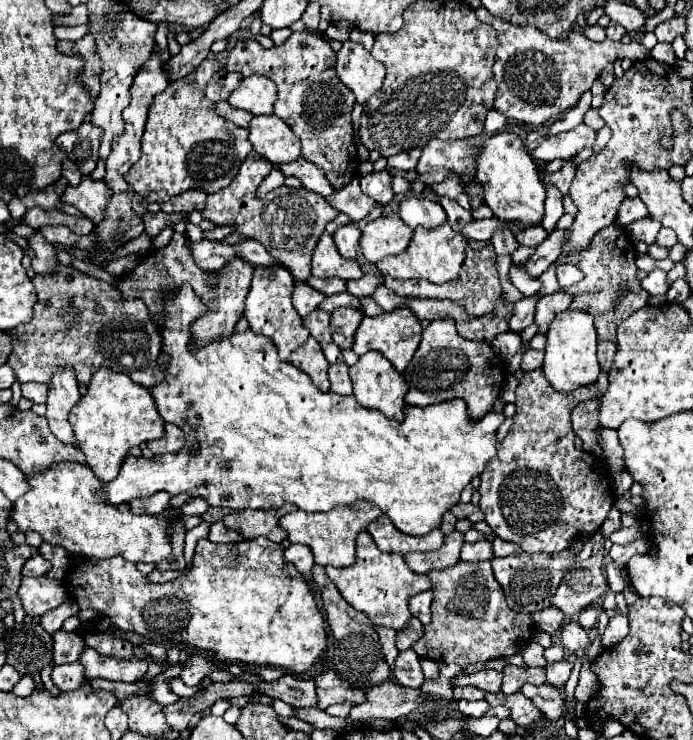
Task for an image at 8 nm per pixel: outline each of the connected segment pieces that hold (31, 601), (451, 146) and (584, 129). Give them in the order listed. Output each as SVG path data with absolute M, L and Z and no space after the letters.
M22 578L18 588L24 612L28 616L44 616L68 600L68 588L64 580L54 578Z
M430 140L428 146L424 146L416 166L418 180L422 184L438 184L452 174L472 176L476 172L474 158L478 152L480 148L470 144L470 140Z
M580 124L574 130L546 138L532 152L532 156L534 160L546 160L546 162L552 162L556 158L570 158L578 154L582 148L592 148L594 140L596 140L596 130L592 130L586 124Z

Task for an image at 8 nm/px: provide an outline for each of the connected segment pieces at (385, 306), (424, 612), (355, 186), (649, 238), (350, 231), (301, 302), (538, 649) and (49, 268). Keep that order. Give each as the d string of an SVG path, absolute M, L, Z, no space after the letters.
M378 286L376 288L376 292L372 294L372 298L380 304L380 308L382 310L394 310L394 308L398 308L398 306L404 306L408 300L412 300L412 298L408 298L408 296L396 296L392 290L388 290L386 286Z
M428 590L428 592L422 592L422 594L414 596L414 598L410 598L408 608L410 608L410 612L412 612L422 624L428 624L430 618L432 618L430 604L432 604L432 592Z
M354 176L350 180L350 184L346 184L342 190L336 190L328 198L328 202L338 212L344 212L354 222L366 218L374 210L374 206L376 206L376 200L372 200L372 198L368 198L368 196L364 196L360 192L360 178L358 176Z
M648 216L648 218L642 218L642 220L638 220L638 222L632 222L632 224L628 226L628 232L632 234L634 240L642 240L642 242L646 242L646 244L654 244L660 226L662 226L660 222L656 222L654 218Z
M352 224L338 228L338 232L334 234L334 242L336 242L338 252L348 260L358 260L360 236L362 236L362 232Z
M298 282L294 286L294 294L292 294L292 302L296 312L304 318L308 316L312 310L318 308L318 304L324 300L326 296L322 292L316 292L314 288L310 288L306 282Z
M534 640L522 650L522 656L524 656L526 666L530 666L530 668L536 668L536 666L544 668L544 666L546 666L546 660L544 660L544 648L542 648L538 642L534 642Z
M36 232L36 236L32 236L28 240L30 244L30 250L34 252L34 258L32 258L32 270L36 274L40 272L56 272L56 264L58 264L58 258L56 258L56 248L52 244L48 244L40 232Z

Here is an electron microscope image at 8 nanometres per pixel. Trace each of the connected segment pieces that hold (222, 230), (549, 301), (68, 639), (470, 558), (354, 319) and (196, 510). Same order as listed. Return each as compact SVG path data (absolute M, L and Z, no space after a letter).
M234 226L217 227L212 231L204 231L204 239L210 241L220 241L221 239L234 233L235 231L236 228Z
M554 292L548 296L540 296L540 300L536 304L536 316L534 316L534 324L538 324L538 334L546 334L548 324L552 324L552 320L560 312L570 308L570 302L572 302L572 298L566 292Z
M58 630L52 634L54 642L54 664L66 664L76 662L80 656L80 650L84 648L84 640L76 632Z
M480 540L480 542L474 542L474 544L464 544L462 546L462 554L460 554L462 560L466 562L484 562L484 560L492 560L494 558L494 552L492 552L492 542L488 540Z
M338 308L332 312L332 338L344 350L352 348L354 332L360 326L364 314L354 308Z
M188 500L188 502L180 508L180 512L186 514L186 516L192 516L192 514L204 514L208 508L210 508L210 506L206 504L206 500Z

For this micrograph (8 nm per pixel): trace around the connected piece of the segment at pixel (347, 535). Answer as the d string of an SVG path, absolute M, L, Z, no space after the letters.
M354 502L350 506L340 506L330 512L322 512L322 514L296 510L296 512L282 516L280 526L288 532L288 540L292 544L300 542L300 544L310 546L316 564L342 568L342 566L356 564L356 536L358 532L366 530L368 524L372 524L372 520L376 520L378 516L382 516L382 512L372 502Z

